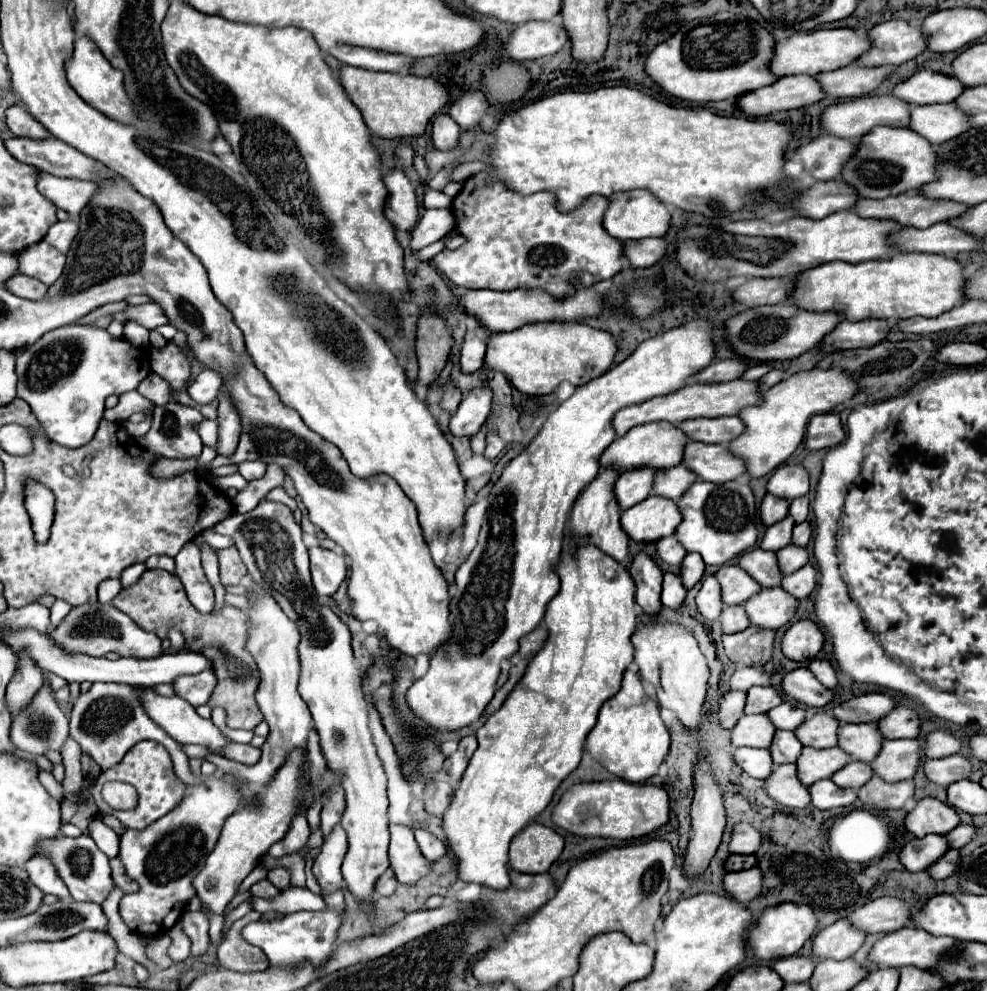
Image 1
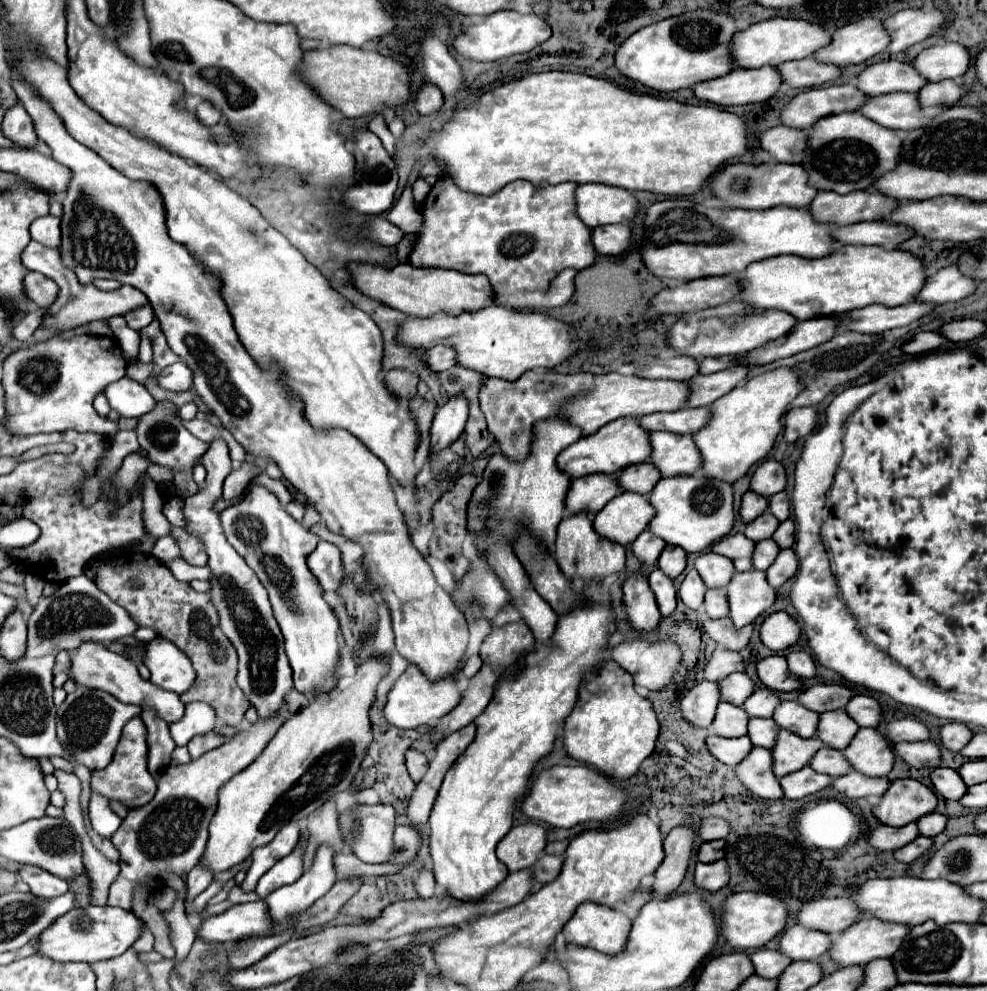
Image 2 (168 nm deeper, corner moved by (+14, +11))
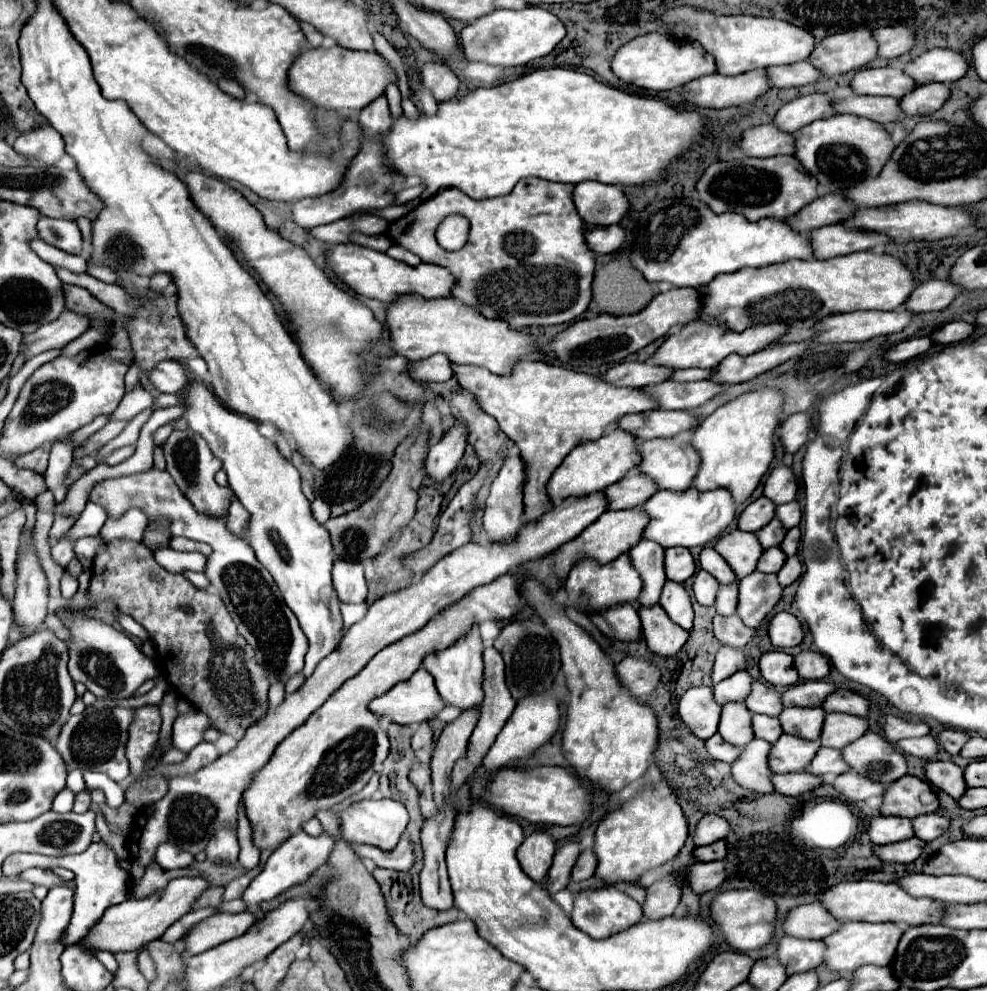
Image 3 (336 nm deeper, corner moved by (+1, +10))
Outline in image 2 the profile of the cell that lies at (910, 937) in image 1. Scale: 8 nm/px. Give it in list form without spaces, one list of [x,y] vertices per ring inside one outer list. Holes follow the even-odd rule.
[[[864,917],[840,935],[836,935],[830,947],[830,955],[842,967],[864,965],[872,959],[880,959],[872,955],[892,957],[900,949],[908,931],[910,927],[904,923],[886,923],[882,919]]]

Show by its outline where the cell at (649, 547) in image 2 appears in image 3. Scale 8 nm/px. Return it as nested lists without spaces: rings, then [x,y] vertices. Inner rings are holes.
[[[645,538],[639,540],[629,550],[629,560],[643,580],[643,590],[641,590],[641,598],[639,598],[639,604],[643,608],[651,608],[659,602],[659,594],[665,584],[663,558],[665,558],[665,548],[653,544],[651,540],[645,540]]]

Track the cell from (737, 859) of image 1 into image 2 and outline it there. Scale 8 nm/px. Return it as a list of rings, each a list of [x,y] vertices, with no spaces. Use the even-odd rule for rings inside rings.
[[[708,841],[700,845],[698,859],[700,861],[718,861],[726,855],[726,841]]]

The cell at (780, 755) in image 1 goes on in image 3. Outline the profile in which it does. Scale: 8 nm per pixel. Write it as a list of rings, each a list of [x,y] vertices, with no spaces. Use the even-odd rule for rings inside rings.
[[[753,714],[751,716],[751,724],[753,724],[753,734],[755,738],[767,740],[767,742],[777,742],[777,738],[783,734],[781,724],[777,718],[771,716],[763,716],[763,714]]]

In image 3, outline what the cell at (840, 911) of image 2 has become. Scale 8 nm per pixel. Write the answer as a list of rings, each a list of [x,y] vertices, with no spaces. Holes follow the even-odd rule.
[[[813,902],[789,910],[783,922],[783,932],[795,938],[823,940],[823,936],[829,936],[829,932],[839,928],[839,924],[841,922],[829,916],[829,912],[825,912],[825,908],[821,908],[819,902]]]

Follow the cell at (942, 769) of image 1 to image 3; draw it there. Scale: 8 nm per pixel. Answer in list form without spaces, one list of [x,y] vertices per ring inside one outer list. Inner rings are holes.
[[[933,736],[905,738],[905,740],[897,742],[897,746],[901,748],[901,752],[917,756],[917,758],[925,758],[925,760],[931,760],[937,754],[937,742],[933,740]]]

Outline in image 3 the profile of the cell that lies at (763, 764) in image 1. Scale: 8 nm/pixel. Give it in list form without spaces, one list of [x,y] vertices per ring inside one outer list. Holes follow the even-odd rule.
[[[719,734],[711,736],[709,740],[705,740],[705,750],[715,758],[715,760],[721,760],[721,762],[727,762],[731,764],[733,760],[737,760],[737,756],[741,754],[741,748],[733,748],[729,742],[725,742]]]

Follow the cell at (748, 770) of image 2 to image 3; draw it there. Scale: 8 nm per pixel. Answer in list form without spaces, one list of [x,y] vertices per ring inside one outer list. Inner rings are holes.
[[[751,740],[741,756],[731,764],[731,774],[735,778],[735,782],[747,790],[759,792],[759,794],[767,794],[773,792],[773,784],[771,784],[771,772],[767,766],[767,752],[769,752],[771,744],[765,740]]]

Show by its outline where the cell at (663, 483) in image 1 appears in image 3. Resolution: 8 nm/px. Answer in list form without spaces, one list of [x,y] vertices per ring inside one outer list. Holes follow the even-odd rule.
[[[629,472],[617,484],[605,488],[605,498],[609,500],[609,510],[629,510],[641,506],[657,488],[645,480],[645,476],[637,476],[637,472]]]

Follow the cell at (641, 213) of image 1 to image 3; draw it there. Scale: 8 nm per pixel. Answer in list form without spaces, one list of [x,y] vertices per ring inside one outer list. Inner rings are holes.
[[[581,182],[573,188],[573,202],[581,220],[589,226],[617,224],[629,210],[629,202],[619,186],[601,182]]]

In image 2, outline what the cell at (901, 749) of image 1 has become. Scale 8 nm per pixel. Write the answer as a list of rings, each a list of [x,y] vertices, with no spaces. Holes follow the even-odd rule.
[[[860,729],[842,753],[856,771],[868,777],[884,777],[894,767],[894,751],[878,729]]]

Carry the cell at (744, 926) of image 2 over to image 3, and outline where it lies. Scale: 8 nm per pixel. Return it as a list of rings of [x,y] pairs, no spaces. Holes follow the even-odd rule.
[[[723,890],[711,900],[711,918],[731,948],[749,952],[765,946],[771,940],[777,922],[777,908],[769,896],[761,896],[757,890]]]

